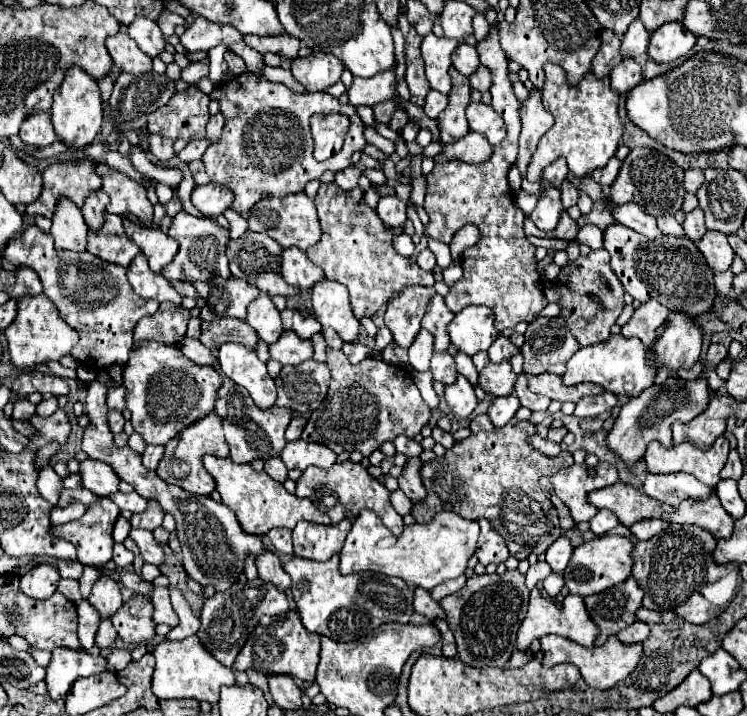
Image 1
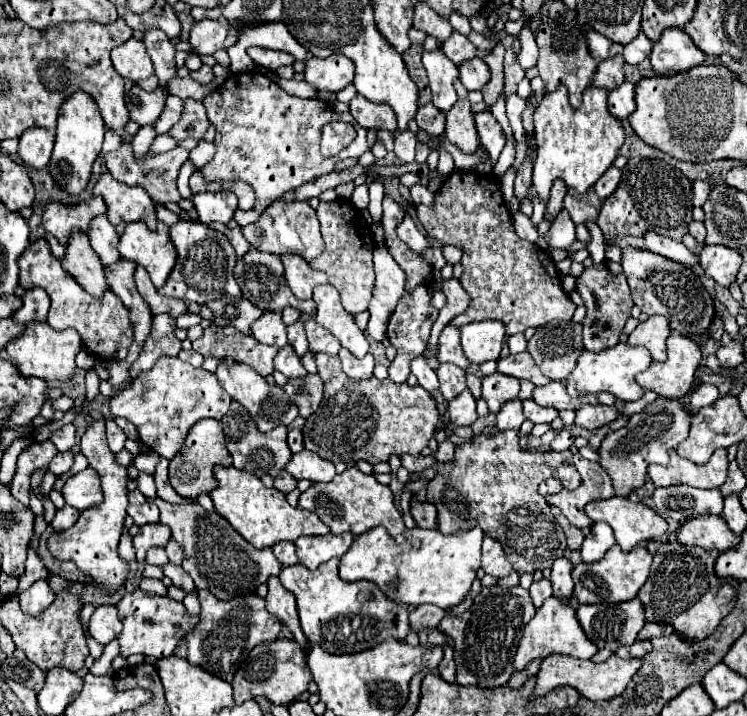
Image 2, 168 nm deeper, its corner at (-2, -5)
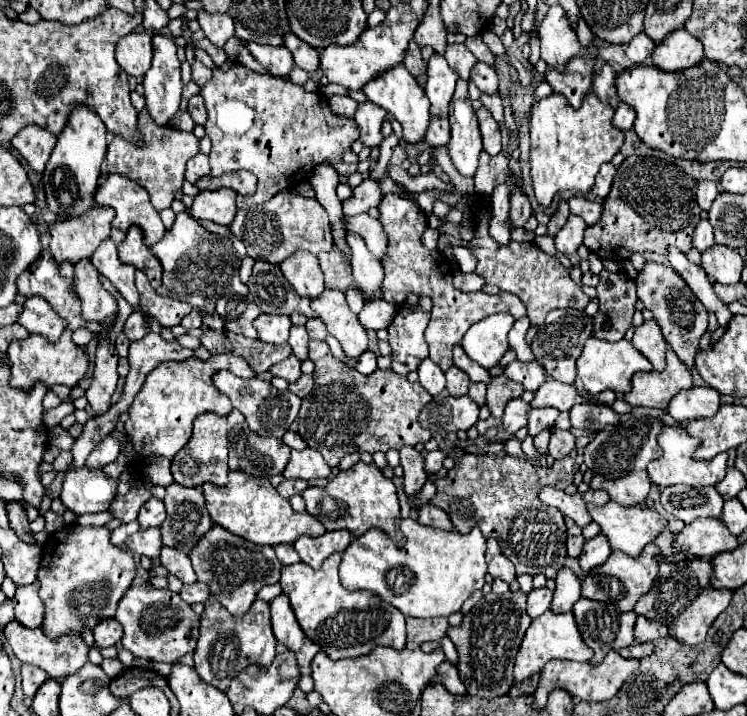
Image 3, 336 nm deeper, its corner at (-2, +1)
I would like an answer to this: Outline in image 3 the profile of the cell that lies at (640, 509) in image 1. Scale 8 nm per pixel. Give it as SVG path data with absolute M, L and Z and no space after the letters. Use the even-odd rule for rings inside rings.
M608 502L600 508L590 504L588 512L600 526L600 532L608 538L612 550L622 550L630 556L638 556L666 524L656 510L644 506L626 508L616 502Z

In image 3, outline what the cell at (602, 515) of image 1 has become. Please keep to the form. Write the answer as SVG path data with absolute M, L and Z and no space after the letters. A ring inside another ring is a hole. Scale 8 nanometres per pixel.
M598 534L596 538L588 540L588 542L584 544L582 556L578 558L580 568L584 570L584 574L588 574L592 568L604 564L604 562L608 560L610 552L612 552L612 550L610 550L610 544L606 544L606 536L600 536L600 534Z

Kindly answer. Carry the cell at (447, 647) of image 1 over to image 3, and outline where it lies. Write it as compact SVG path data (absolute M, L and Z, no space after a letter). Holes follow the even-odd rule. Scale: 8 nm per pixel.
M442 662L438 668L438 682L454 696L464 696L466 694L466 686L462 684L456 666L452 666L450 662Z

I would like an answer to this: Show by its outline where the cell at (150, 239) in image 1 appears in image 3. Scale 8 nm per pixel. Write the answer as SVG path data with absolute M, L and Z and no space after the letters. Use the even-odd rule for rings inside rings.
M130 227L128 234L126 234L126 240L118 246L118 256L124 264L130 264L130 266L142 270L154 288L160 286L162 266L158 264L158 258L152 254L152 250L146 248L146 244L142 244L142 230L140 228Z

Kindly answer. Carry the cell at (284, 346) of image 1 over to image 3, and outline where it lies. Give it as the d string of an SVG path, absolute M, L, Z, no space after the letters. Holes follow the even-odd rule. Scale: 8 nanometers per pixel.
M292 354L292 356L286 358L284 362L274 364L274 366L270 368L270 372L272 372L274 376L280 376L280 378L288 380L288 382L294 382L294 380L298 380L298 378L302 376L302 372L300 372L300 360Z

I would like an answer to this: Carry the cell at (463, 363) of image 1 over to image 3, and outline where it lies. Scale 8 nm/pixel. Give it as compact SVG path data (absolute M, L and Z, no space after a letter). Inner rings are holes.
M472 382L468 396L470 396L478 406L484 406L484 404L486 404L486 386Z

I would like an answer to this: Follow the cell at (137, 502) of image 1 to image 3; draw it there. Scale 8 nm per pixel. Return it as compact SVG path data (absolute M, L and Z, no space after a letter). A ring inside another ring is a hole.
M150 498L142 508L140 508L140 514L138 514L138 522L140 522L140 530L146 530L146 528L158 528L162 526L162 522L166 520L166 510L164 510L164 502L158 500L158 498Z

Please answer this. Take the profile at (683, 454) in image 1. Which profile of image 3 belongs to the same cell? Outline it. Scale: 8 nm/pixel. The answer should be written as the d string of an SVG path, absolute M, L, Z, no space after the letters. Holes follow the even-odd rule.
M680 424L674 426L664 426L660 436L658 436L658 444L664 450L664 454L648 464L648 478L652 484L656 486L674 486L674 484L688 484L688 486L714 486L716 482L720 482L726 474L726 460L728 454L722 452L718 456L714 456L710 462L698 462L692 458L698 446L697 439L691 437Z

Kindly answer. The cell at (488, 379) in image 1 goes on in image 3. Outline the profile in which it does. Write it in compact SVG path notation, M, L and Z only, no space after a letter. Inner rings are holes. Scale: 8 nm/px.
M498 376L492 378L492 382L488 384L488 408L492 412L494 418L500 418L504 414L504 406L512 400L522 396L524 388L520 384L514 384L514 380L510 380L508 376Z

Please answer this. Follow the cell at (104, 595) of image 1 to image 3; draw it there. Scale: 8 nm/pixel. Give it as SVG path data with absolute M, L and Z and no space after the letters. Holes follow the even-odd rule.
M102 620L98 628L94 628L94 640L98 648L108 648L120 642L122 638L122 626L116 620Z

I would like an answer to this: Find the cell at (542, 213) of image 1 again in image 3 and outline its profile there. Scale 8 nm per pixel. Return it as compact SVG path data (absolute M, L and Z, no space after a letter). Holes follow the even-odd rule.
M572 214L570 220L566 222L566 228L562 228L562 232L558 232L558 236L554 238L556 248L566 256L574 254L580 248L582 240L584 240L584 230L586 228L588 226L584 224L584 220L578 220L578 216Z

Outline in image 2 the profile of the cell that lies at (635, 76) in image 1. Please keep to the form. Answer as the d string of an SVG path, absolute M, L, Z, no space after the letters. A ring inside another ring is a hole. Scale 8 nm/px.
M624 82L622 86L618 86L618 88L614 88L610 92L610 96L608 96L608 110L616 118L628 118L636 110L634 84L632 82Z

